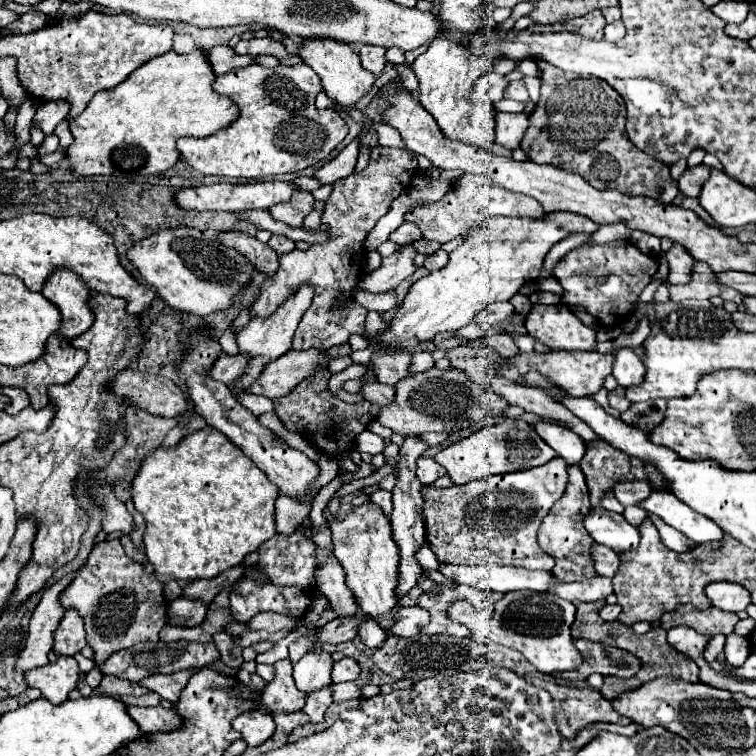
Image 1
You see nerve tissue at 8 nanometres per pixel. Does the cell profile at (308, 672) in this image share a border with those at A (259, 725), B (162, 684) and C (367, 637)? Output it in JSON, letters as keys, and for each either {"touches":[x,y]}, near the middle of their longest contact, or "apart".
{"A":"apart","B":"apart","C":"apart"}

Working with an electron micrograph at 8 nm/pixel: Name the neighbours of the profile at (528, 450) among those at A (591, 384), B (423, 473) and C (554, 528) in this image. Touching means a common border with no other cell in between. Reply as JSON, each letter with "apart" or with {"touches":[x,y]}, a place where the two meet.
{"A":"apart","B":{"touches":[441,464]},"C":"apart"}

